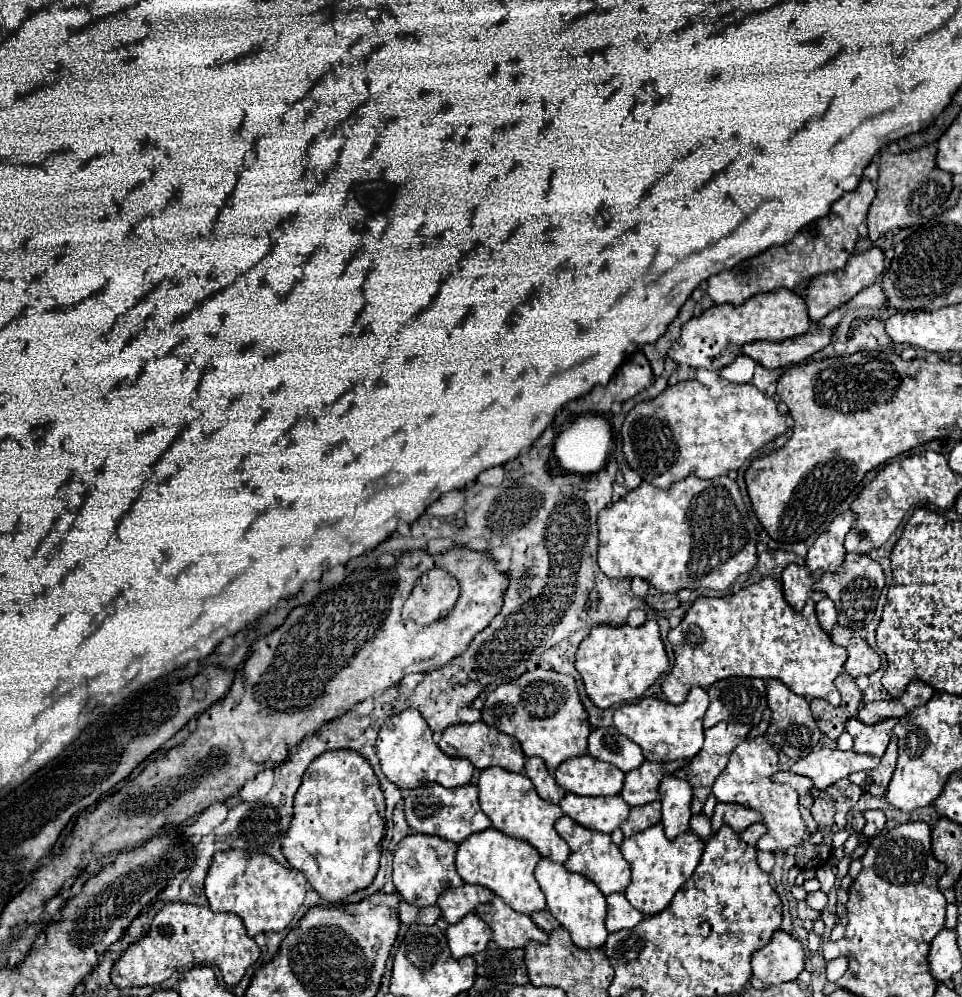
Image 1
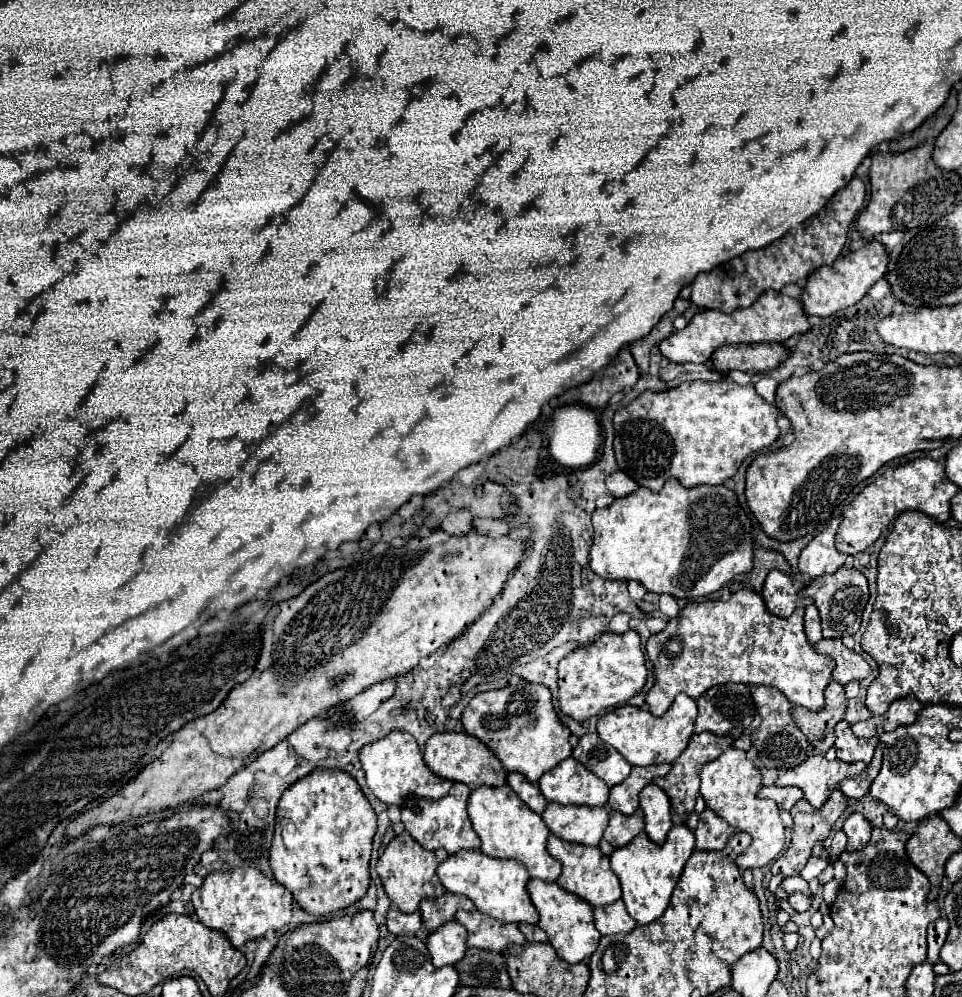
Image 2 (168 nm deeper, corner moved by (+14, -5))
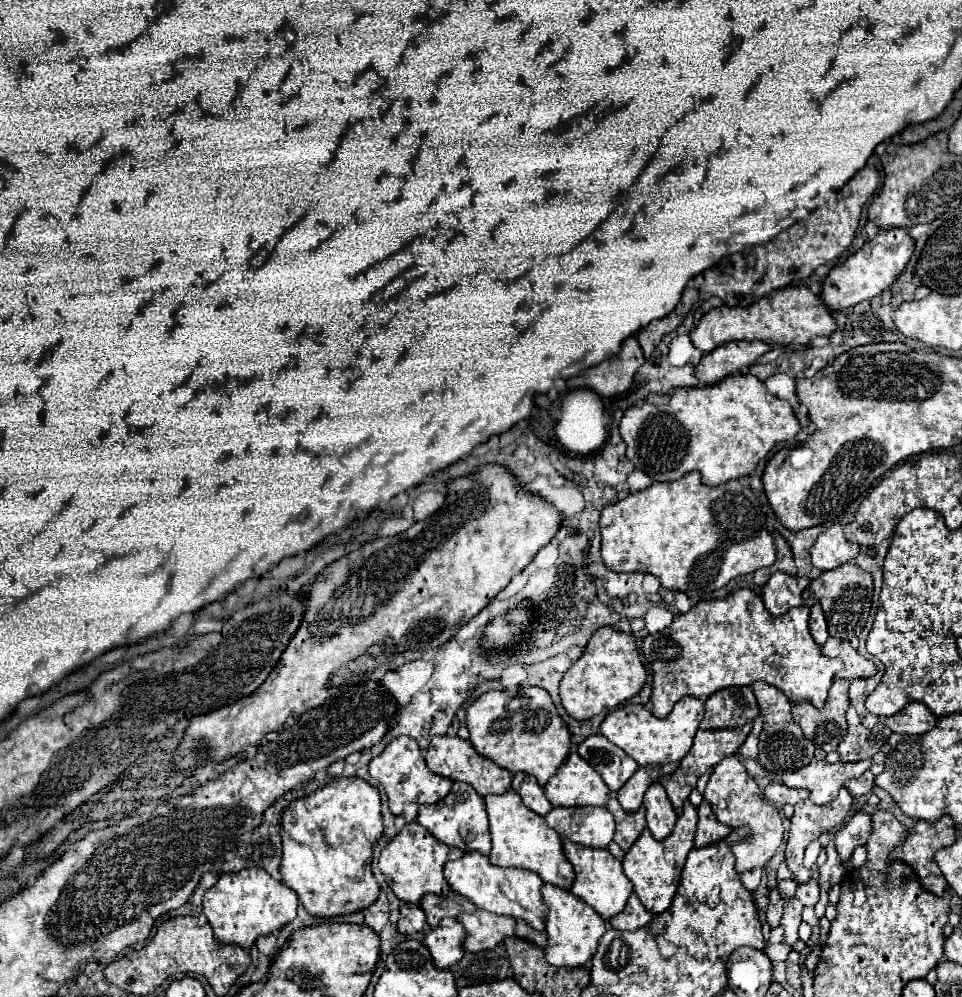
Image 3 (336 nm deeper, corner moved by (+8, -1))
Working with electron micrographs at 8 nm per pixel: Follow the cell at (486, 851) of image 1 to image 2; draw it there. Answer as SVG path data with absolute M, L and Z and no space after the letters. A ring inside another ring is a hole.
M458 851L438 865L436 875L446 891L456 895L466 895L478 911L502 921L502 923L538 923L538 911L528 895L526 867L516 861L500 861L482 855L482 851Z

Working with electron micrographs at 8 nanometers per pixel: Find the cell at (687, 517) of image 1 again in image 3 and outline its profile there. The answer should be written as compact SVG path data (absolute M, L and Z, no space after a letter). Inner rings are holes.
M692 471L676 481L652 483L648 489L630 493L628 497L604 507L600 517L602 559L612 571L650 573L660 579L664 589L682 591L692 599L702 599L706 593L724 587L730 579L774 563L776 549L766 521L768 505L758 497L756 509L756 495L750 487L742 485L740 481L728 481L720 487L708 487L700 481L700 475Z

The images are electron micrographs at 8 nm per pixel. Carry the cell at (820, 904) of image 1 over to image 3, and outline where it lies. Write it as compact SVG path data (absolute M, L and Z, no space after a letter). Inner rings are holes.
M810 879L808 883L798 885L798 889L796 889L796 897L798 897L804 905L814 907L814 905L818 903L818 899L820 899L820 887L818 887L818 883L816 883L814 879Z

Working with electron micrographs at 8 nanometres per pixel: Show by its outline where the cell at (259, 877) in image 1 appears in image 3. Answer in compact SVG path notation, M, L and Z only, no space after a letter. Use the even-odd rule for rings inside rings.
M248 867L238 873L222 873L218 883L204 893L204 915L220 943L234 943L250 949L260 935L270 935L294 921L298 895L282 881L272 879L264 869Z

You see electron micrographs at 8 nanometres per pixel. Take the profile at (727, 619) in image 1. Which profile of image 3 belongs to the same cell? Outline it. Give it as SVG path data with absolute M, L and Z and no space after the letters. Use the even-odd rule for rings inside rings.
M738 589L726 599L700 601L688 613L678 615L670 627L666 627L664 631L652 633L644 639L642 653L654 671L654 683L652 683L654 689L650 697L654 703L652 713L656 717L666 717L672 711L674 703L684 695L706 699L722 687L752 685L756 681L764 681L778 687L792 703L808 701L814 707L822 709L826 705L832 679L840 671L842 663L840 659L830 659L822 655L820 647L814 643L810 635L808 615L810 615L810 607L802 605L780 617L772 617L764 607L762 597L750 589Z

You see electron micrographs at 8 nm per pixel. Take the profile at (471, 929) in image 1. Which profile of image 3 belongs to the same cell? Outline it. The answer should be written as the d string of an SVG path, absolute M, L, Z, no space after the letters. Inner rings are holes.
M444 917L436 929L430 929L424 937L424 945L430 949L434 965L446 969L458 963L464 955L464 927L458 919Z

